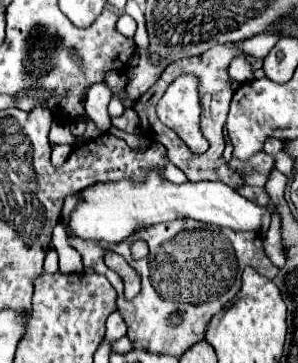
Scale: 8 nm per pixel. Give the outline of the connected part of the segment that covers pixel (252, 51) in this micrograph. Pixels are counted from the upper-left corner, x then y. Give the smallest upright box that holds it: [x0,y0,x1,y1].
[238,29,282,57]

